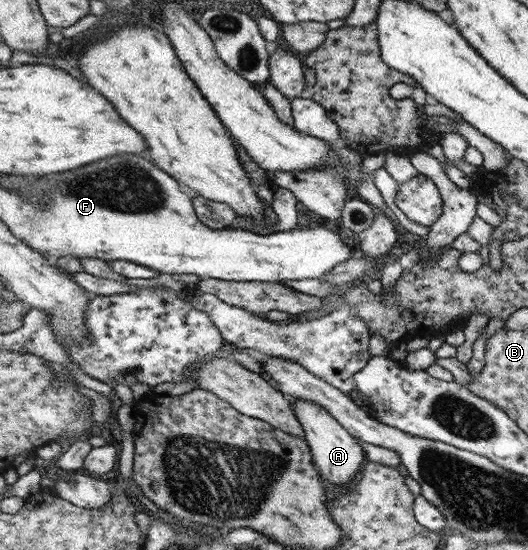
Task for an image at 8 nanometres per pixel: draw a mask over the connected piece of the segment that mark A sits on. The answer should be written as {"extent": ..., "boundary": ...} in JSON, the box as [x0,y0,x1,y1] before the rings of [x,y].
{"extent":[292,398,364,487],"boundary":[[[300,398],[293,399],[292,404],[294,415],[298,417],[306,432],[304,438],[307,439],[308,447],[311,448],[312,461],[318,465],[320,475],[330,483],[334,483],[336,487],[350,483],[354,475],[358,473],[358,469],[362,467],[362,459],[364,459],[364,451],[360,449],[361,445],[356,443],[356,437],[331,412],[320,407],[320,404]]]}

